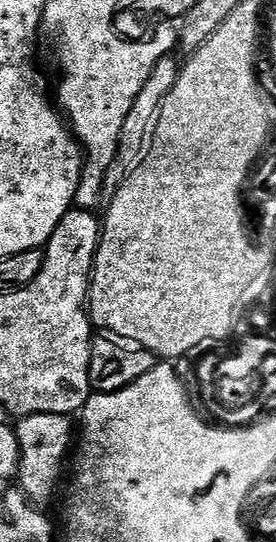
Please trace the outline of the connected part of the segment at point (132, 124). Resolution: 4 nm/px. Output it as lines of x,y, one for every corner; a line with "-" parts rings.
169,53
161,56
161,60
157,60
153,72
149,72
149,80
145,80
145,85
141,87
141,93
137,95
137,100
133,100
133,109
129,111
129,116
125,116
125,124
121,127
121,140
117,144
117,156
113,156
113,164
109,164
109,172
105,172
104,199
109,200
117,193
121,184
125,184
125,180
129,180
129,176
133,176
133,172
137,172
137,168
141,168
145,156
149,156
151,138
155,135
155,121
159,118
159,113
169,92
173,92
179,79
181,62
175,57
174,53

